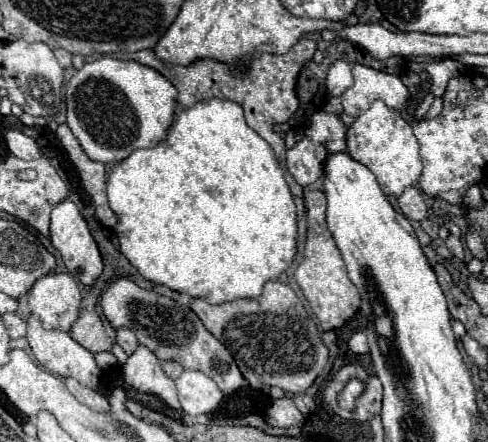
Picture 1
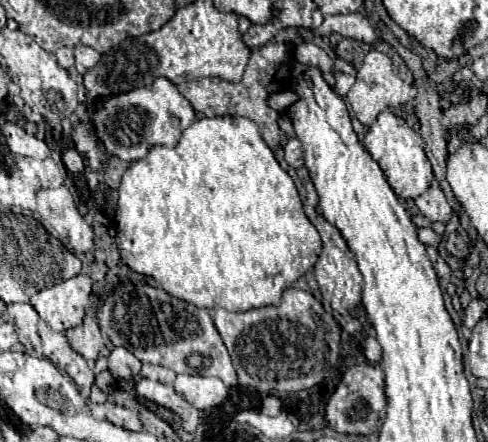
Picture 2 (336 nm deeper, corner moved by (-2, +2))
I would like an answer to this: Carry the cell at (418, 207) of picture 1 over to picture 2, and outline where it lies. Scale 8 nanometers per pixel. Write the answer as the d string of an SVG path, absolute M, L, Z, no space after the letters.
M433 181L429 185L429 189L415 199L415 205L419 207L421 215L427 217L429 221L449 223L449 219L451 219L451 207L449 207L449 203L447 203L437 181Z

